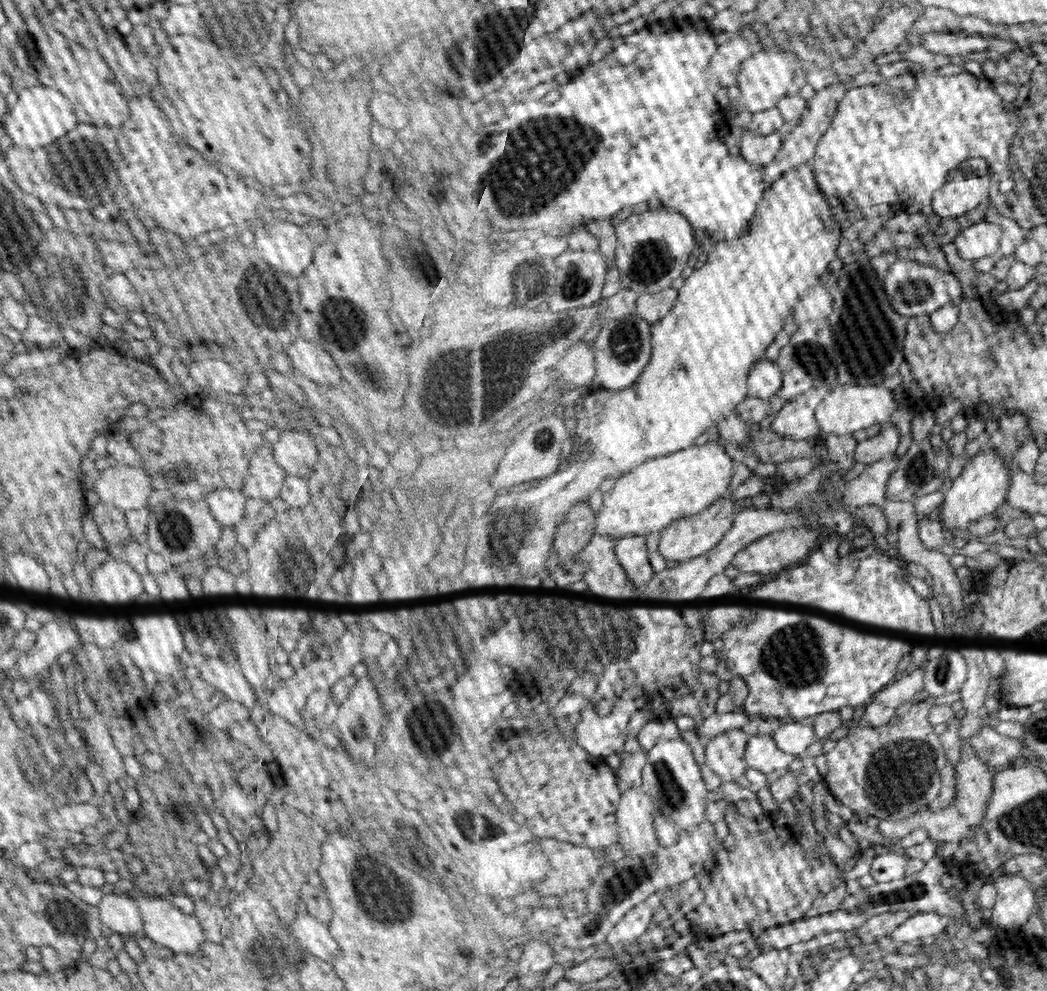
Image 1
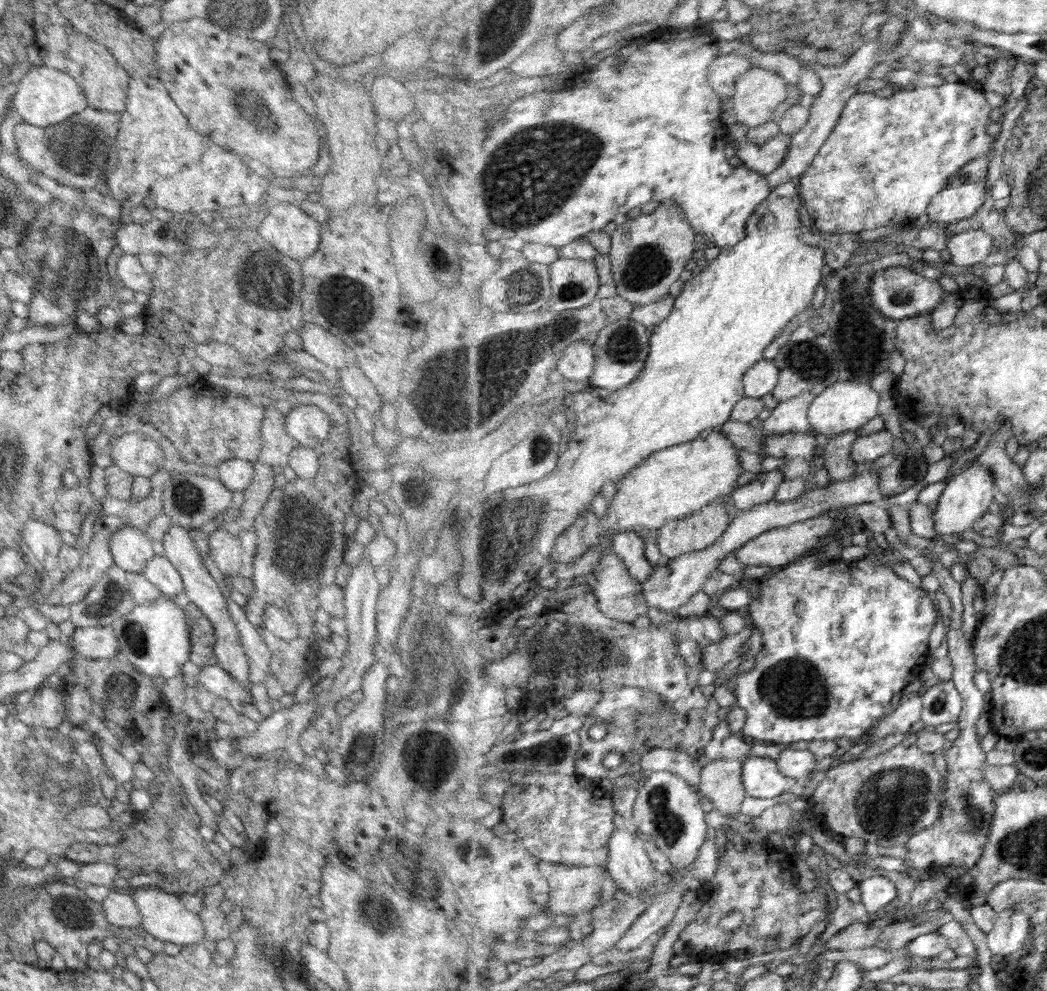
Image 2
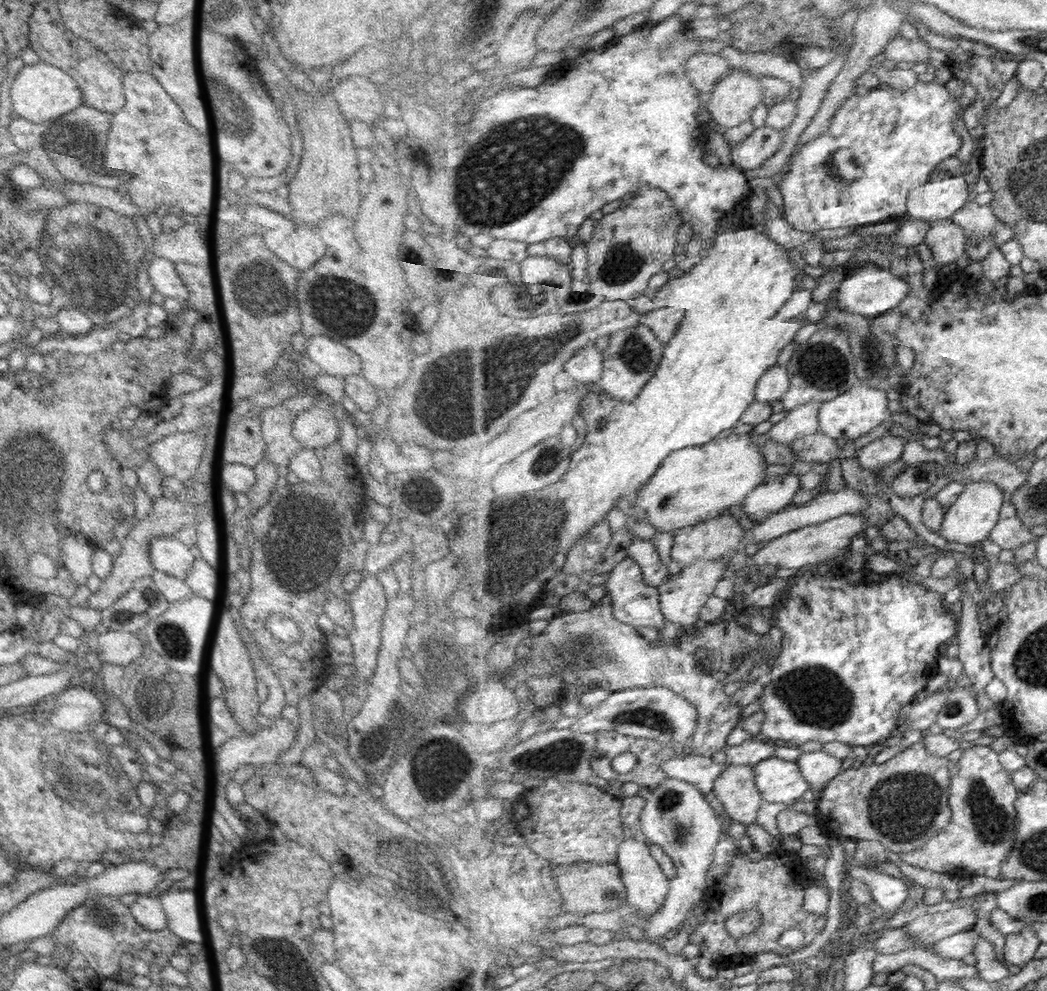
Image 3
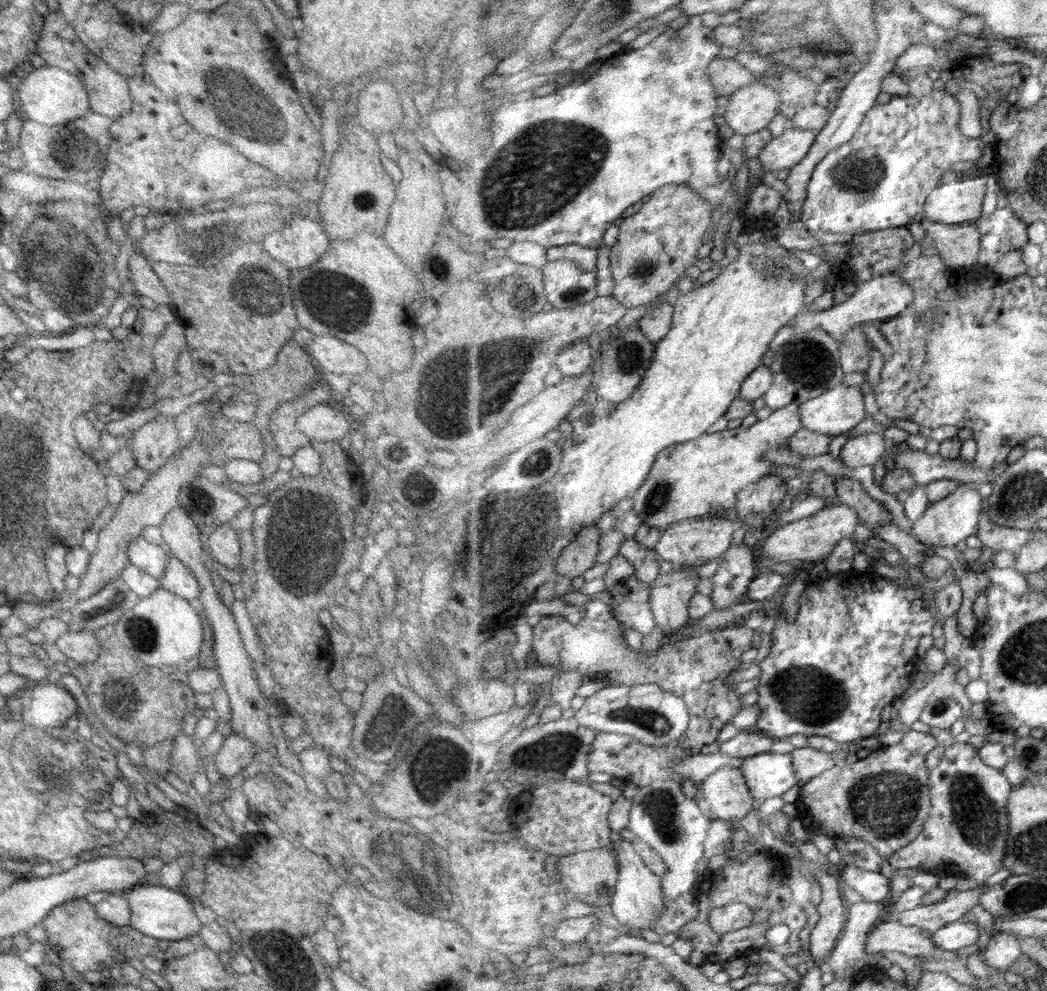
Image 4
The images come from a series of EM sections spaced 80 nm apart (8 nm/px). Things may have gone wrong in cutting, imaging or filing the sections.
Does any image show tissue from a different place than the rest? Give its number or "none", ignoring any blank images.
none

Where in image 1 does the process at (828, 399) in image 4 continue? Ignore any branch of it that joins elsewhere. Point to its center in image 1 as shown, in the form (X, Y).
(848, 410)

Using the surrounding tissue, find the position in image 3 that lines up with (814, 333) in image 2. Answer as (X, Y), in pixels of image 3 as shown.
(828, 337)

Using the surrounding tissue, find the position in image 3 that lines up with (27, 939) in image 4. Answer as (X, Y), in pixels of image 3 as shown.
(53, 943)

